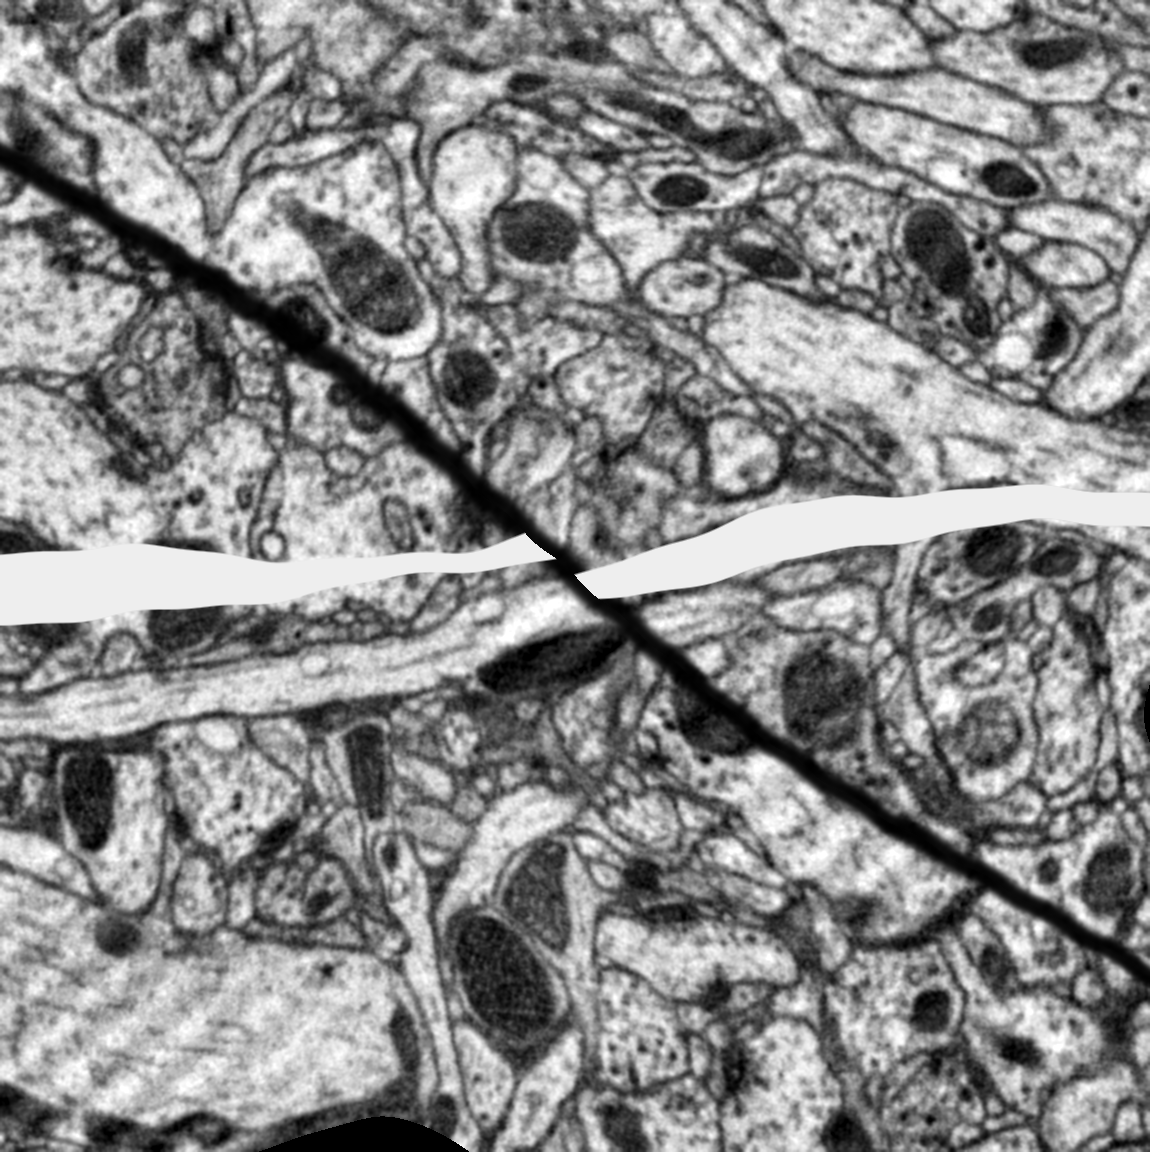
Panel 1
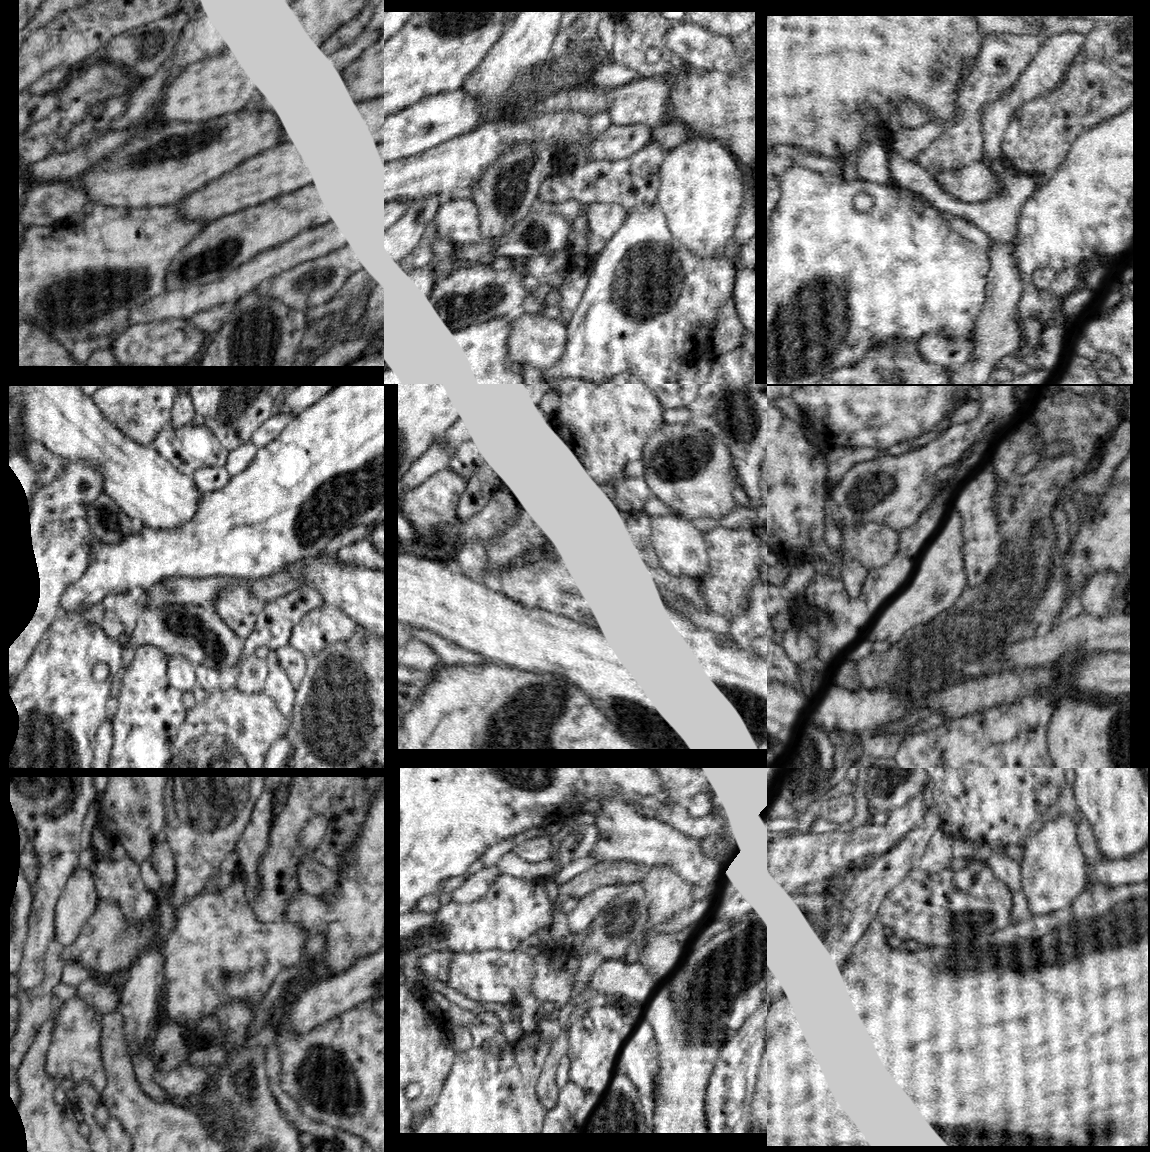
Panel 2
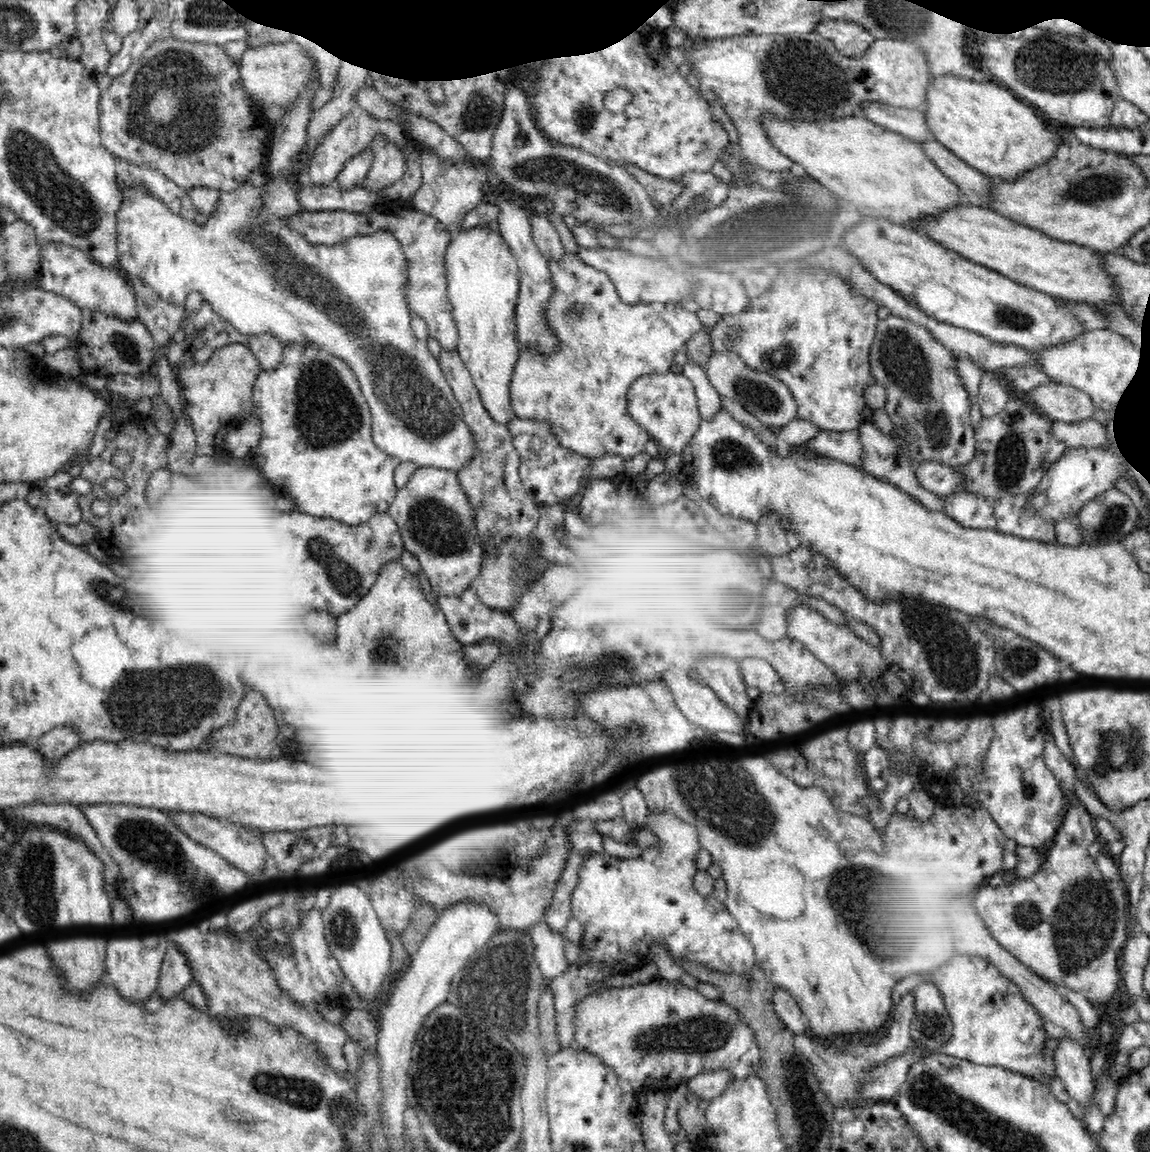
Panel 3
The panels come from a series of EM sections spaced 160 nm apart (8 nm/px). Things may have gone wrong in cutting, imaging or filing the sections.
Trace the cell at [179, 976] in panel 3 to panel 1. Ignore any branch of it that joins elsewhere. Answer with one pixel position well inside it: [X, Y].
[241, 902]

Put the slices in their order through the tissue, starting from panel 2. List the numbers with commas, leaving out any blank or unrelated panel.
2, 1, 3

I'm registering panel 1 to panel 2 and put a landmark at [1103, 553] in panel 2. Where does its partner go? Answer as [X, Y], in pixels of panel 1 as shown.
[110, 525]

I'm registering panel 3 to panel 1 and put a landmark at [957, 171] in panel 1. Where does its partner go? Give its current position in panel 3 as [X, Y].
[940, 299]

